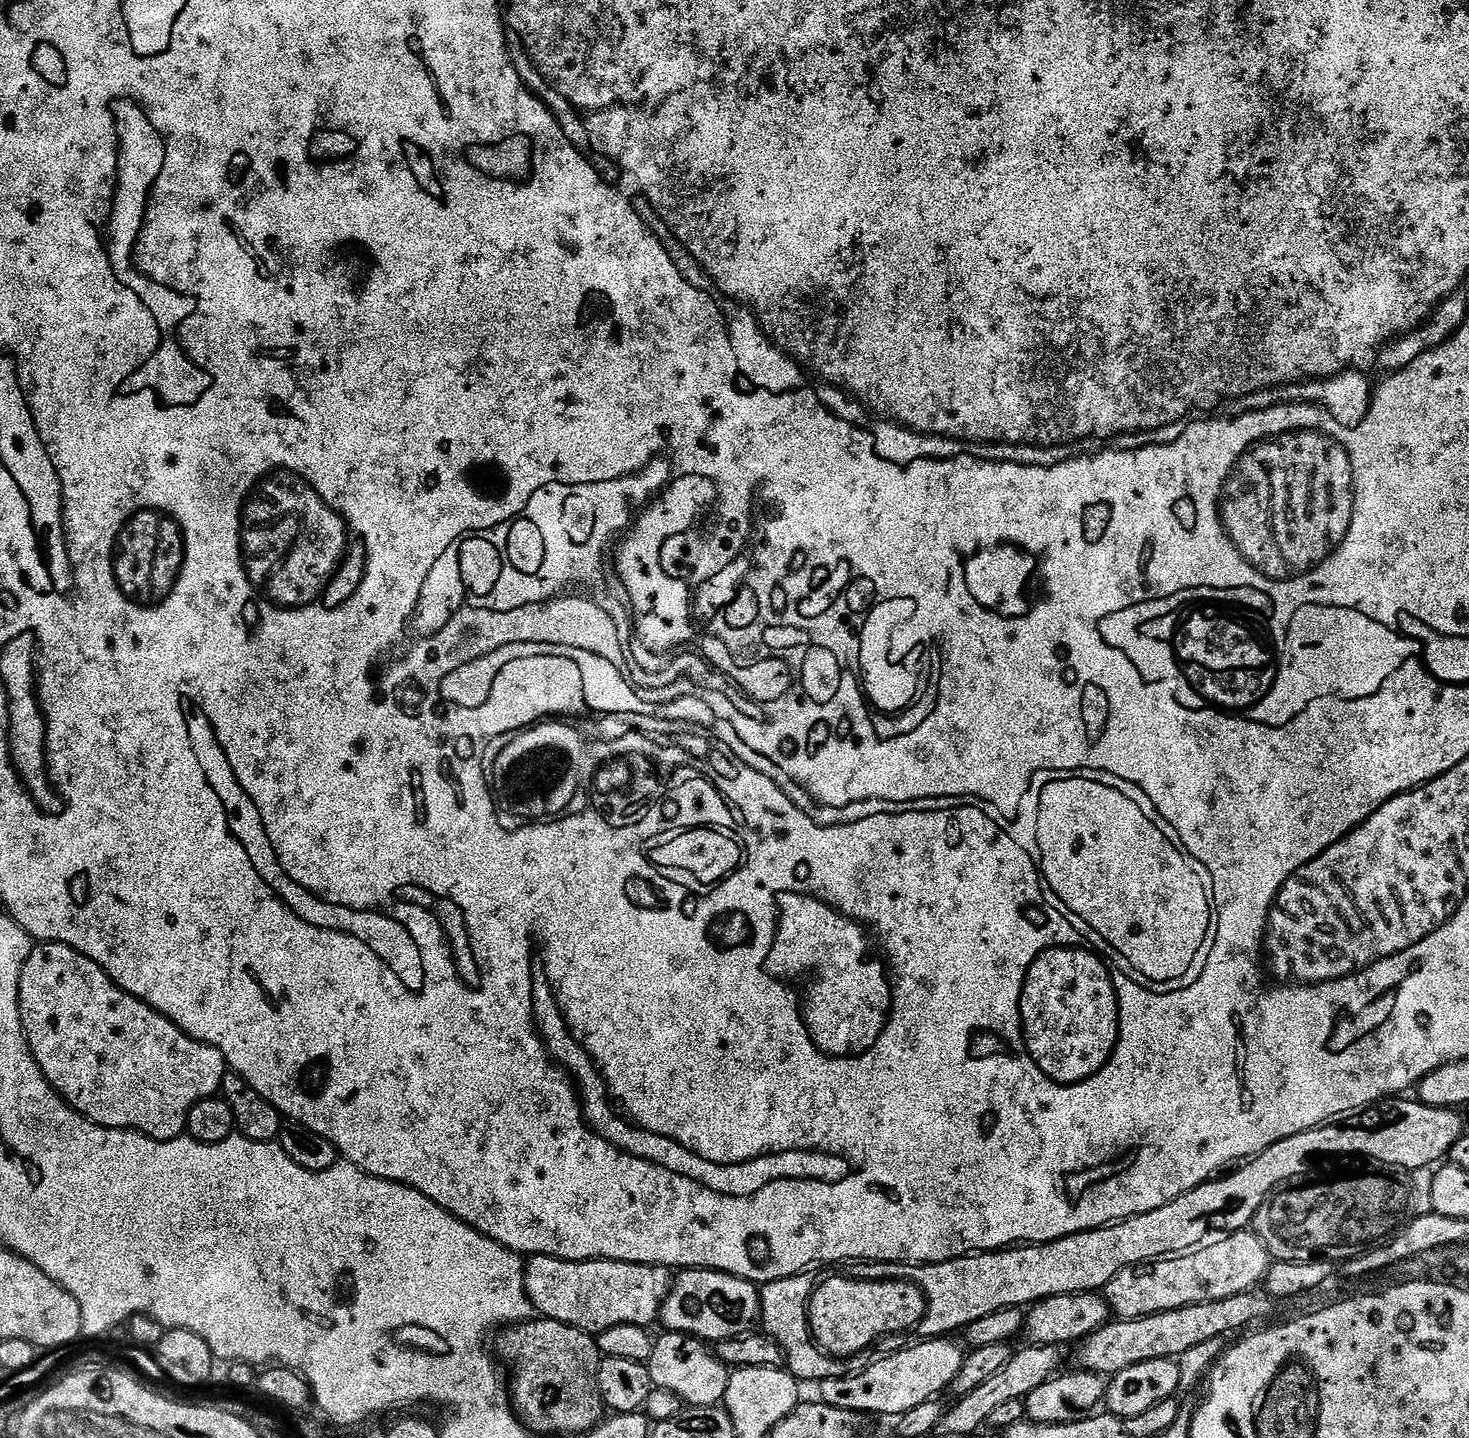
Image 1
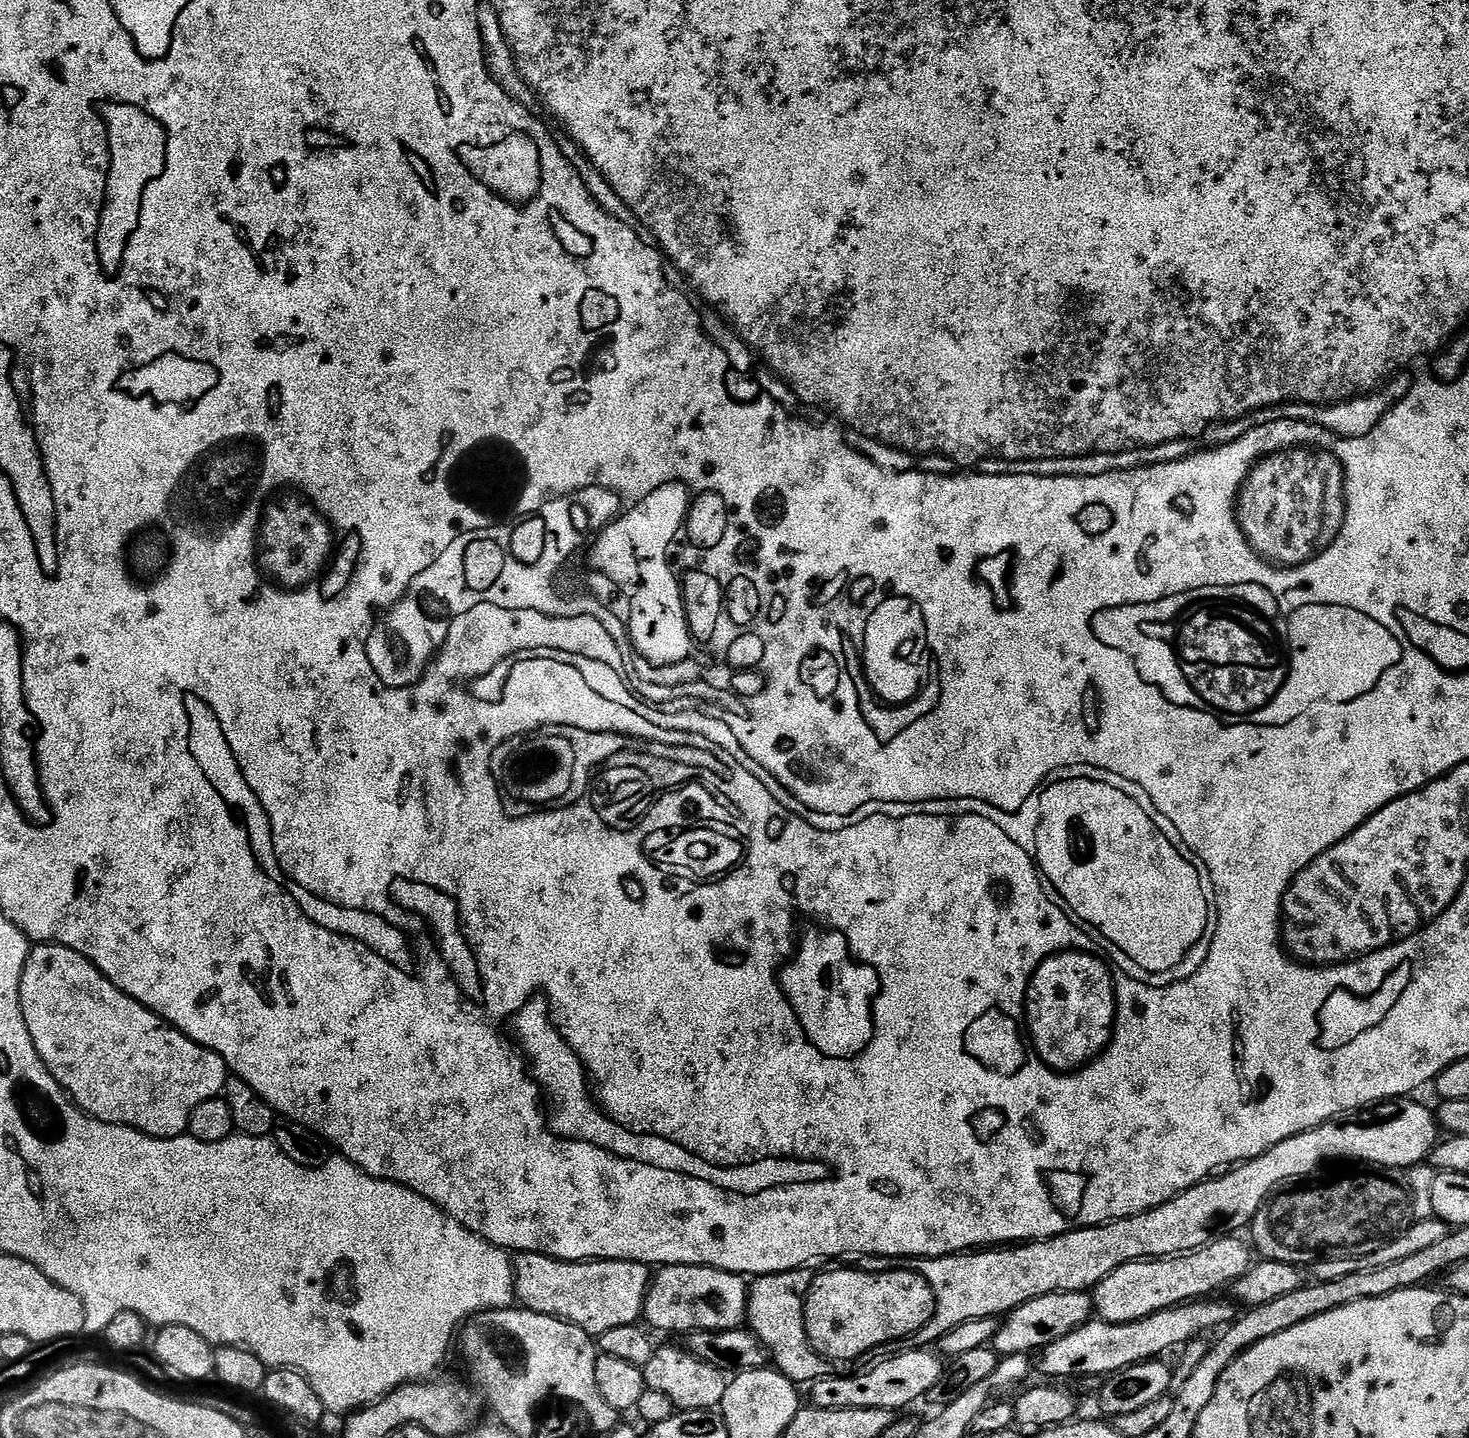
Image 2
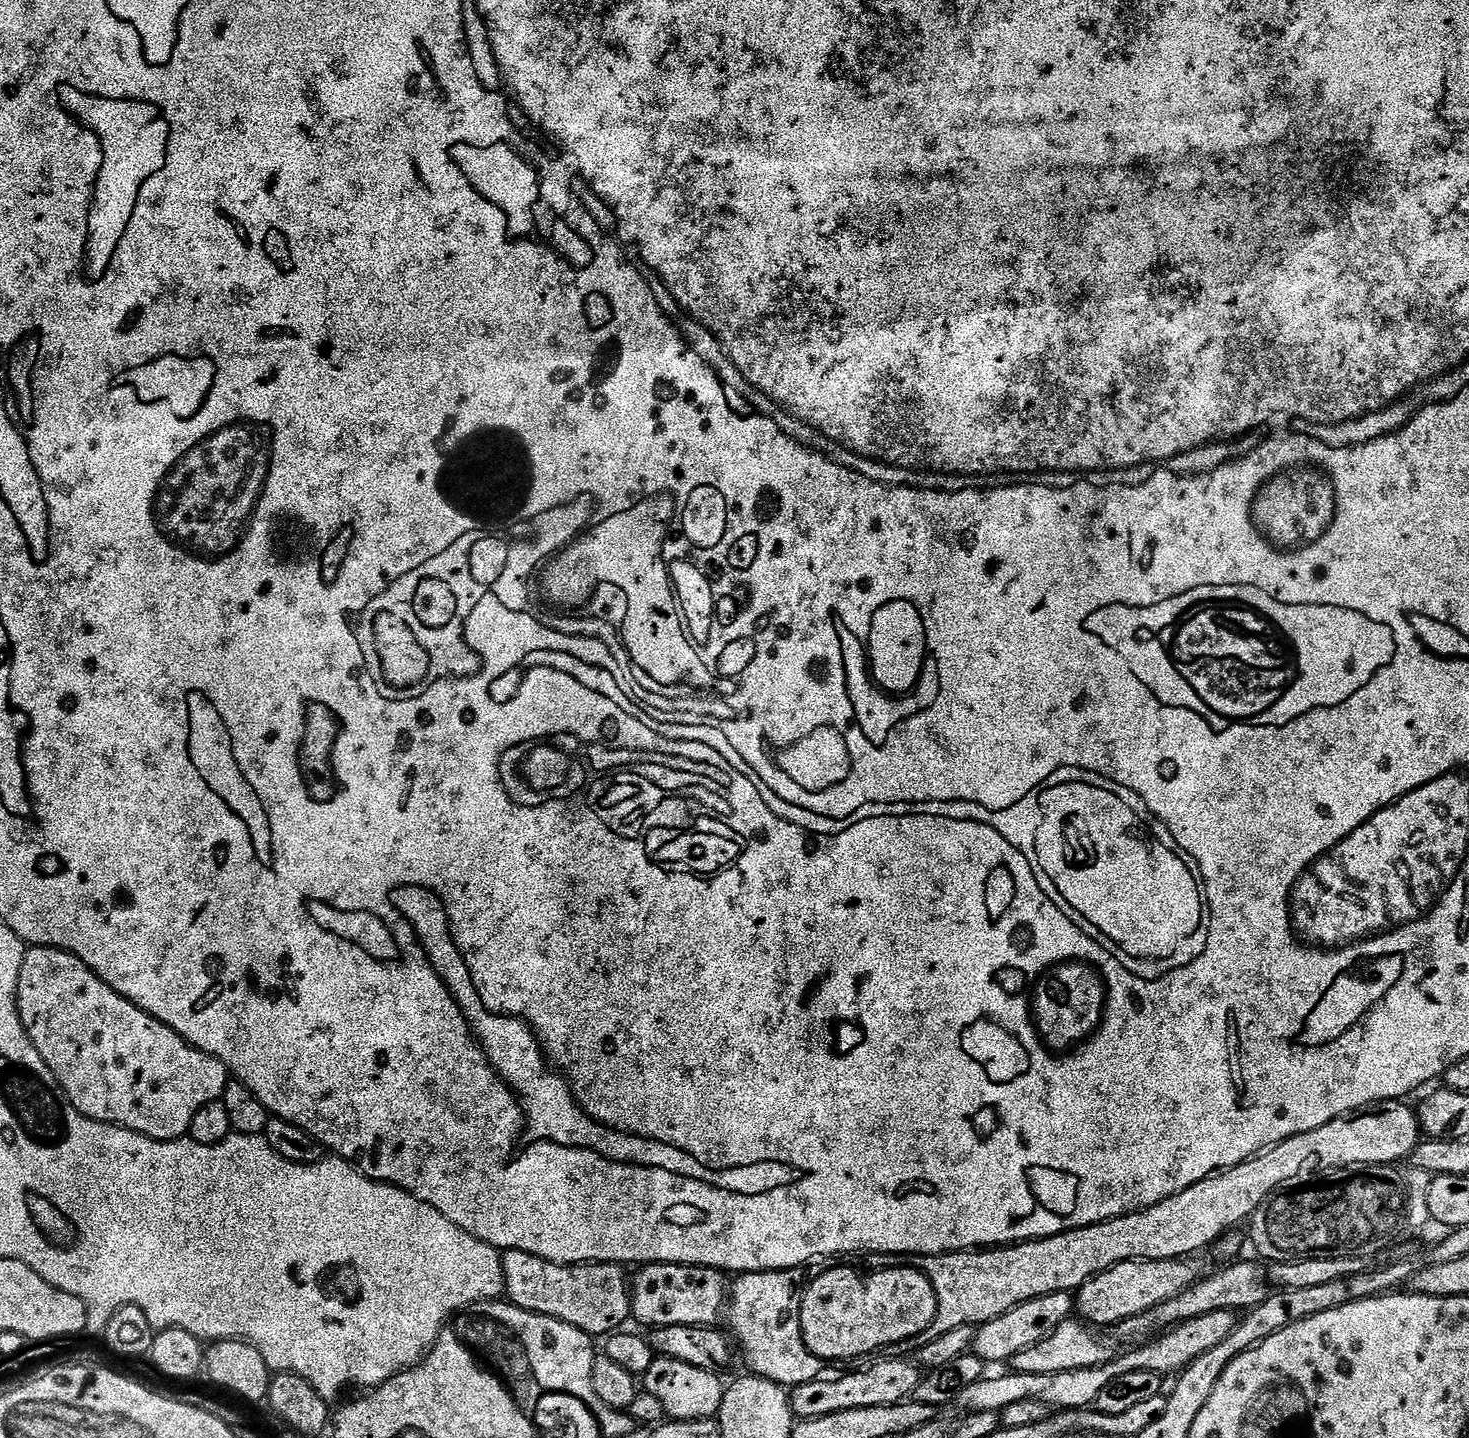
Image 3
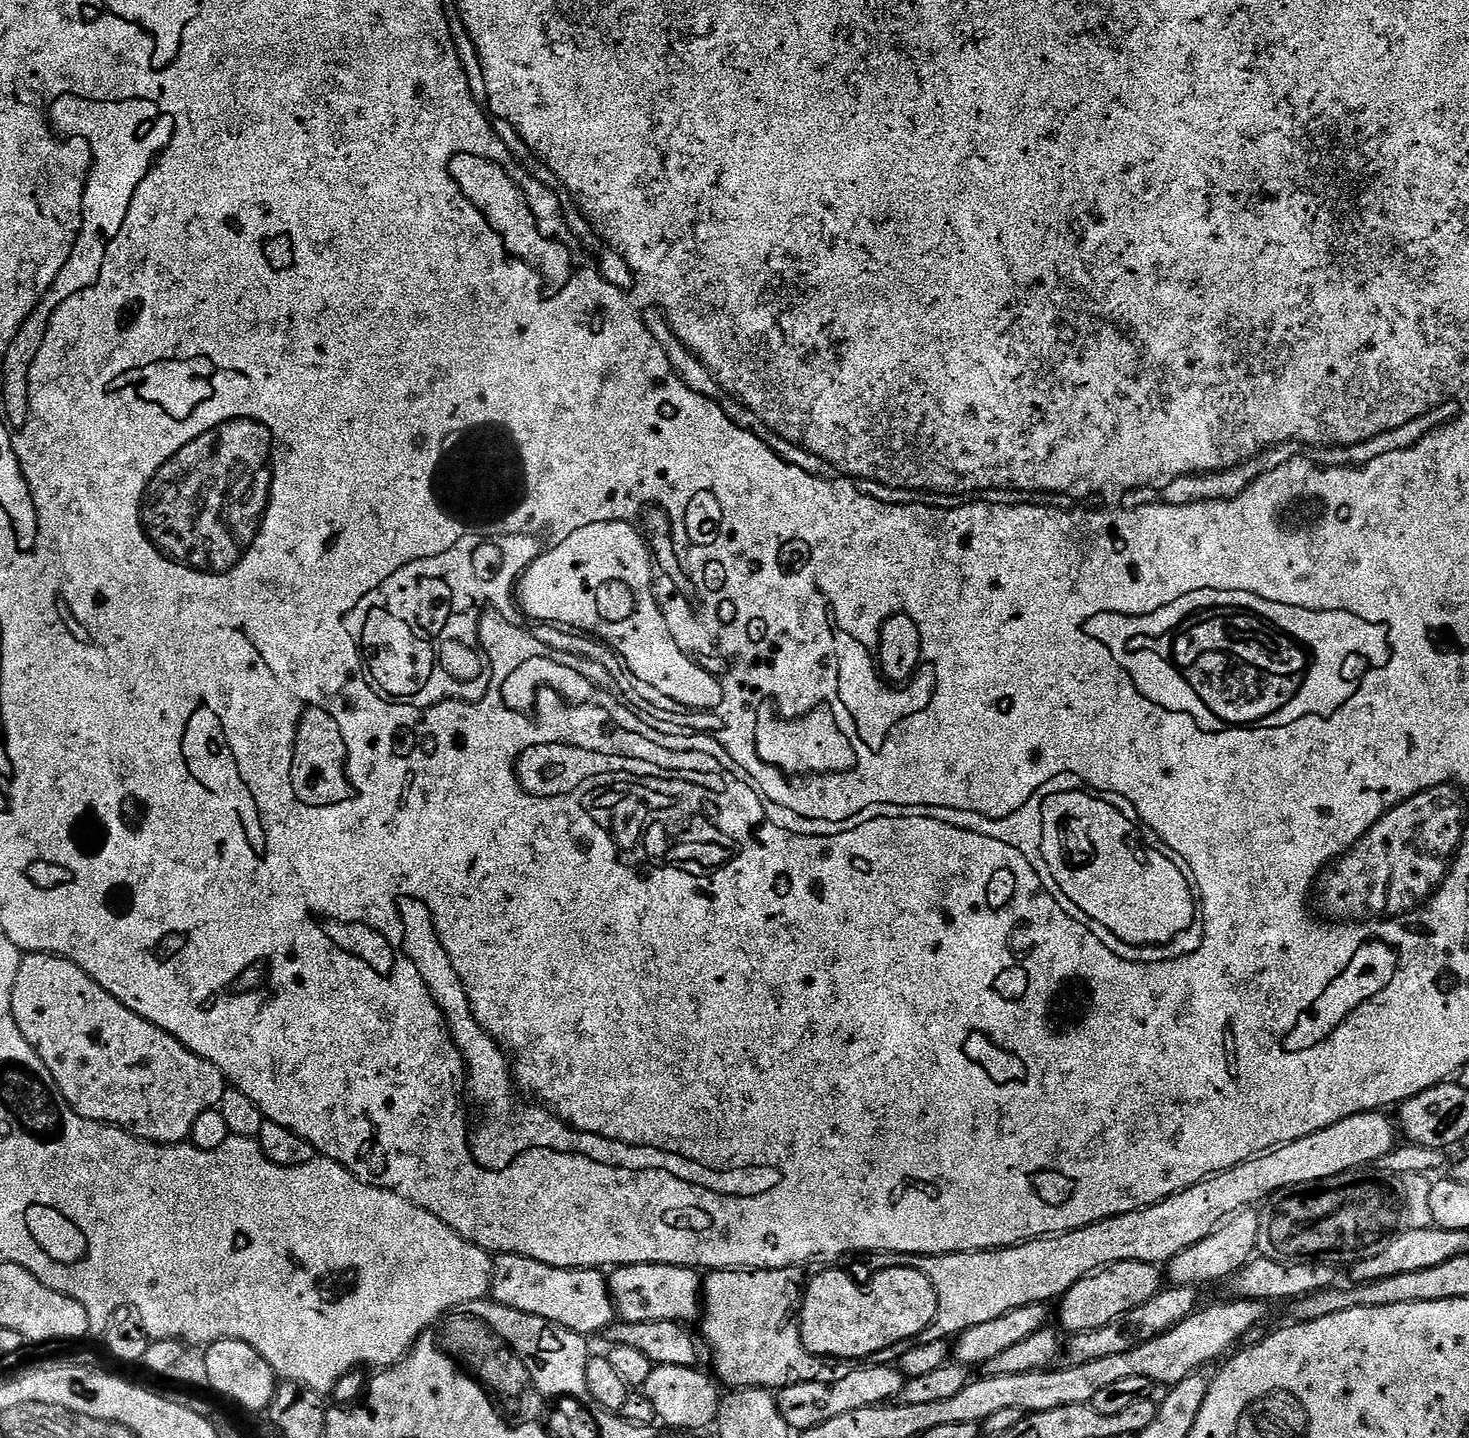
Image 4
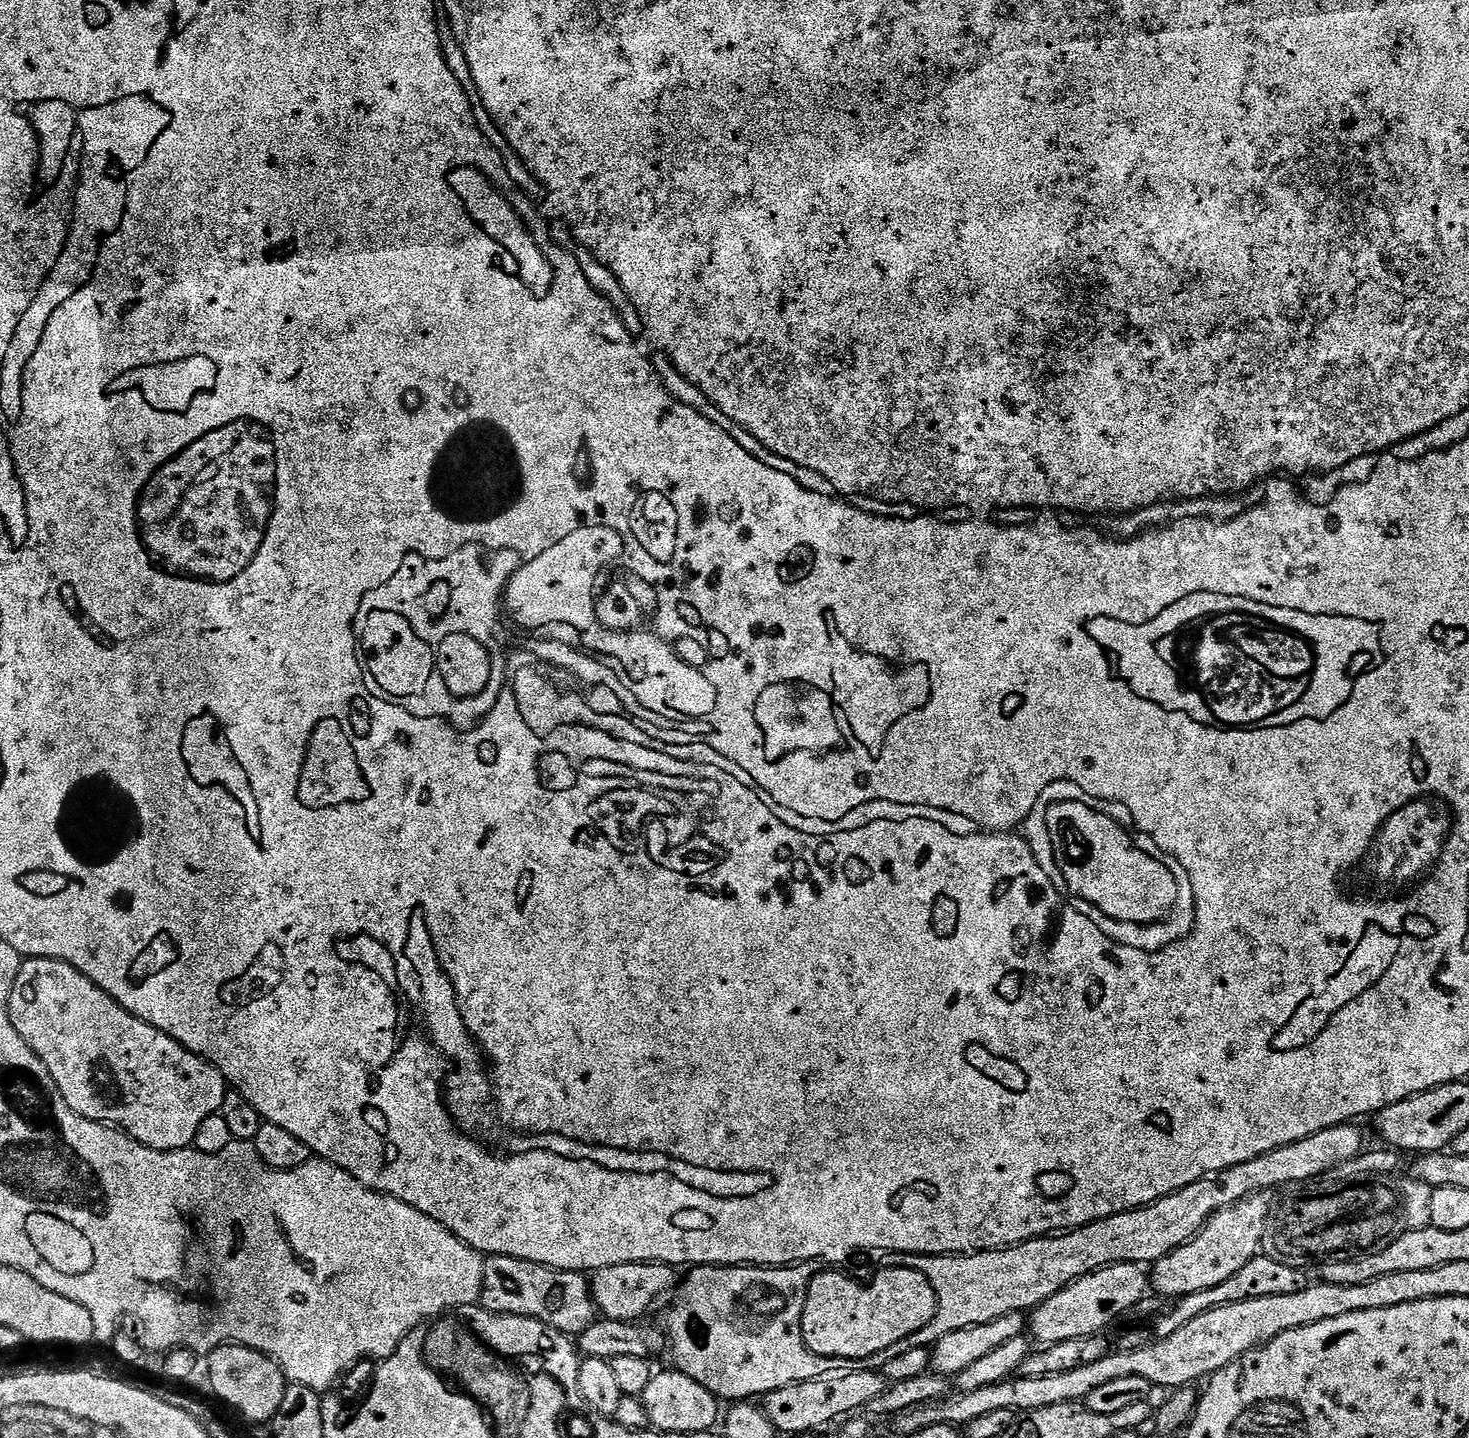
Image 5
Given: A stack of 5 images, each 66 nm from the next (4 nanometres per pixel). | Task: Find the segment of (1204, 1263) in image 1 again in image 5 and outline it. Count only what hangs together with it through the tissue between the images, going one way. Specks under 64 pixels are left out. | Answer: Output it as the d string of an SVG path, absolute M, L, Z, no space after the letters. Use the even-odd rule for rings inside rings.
M1111 1264L1079 1276L1073 1284L1068 1284L1058 1294L1046 1298L1030 1312L1030 1332L1041 1345L1070 1342L1070 1338L1086 1338L1101 1335L1119 1316L1135 1309L1150 1292L1150 1276L1138 1264Z

